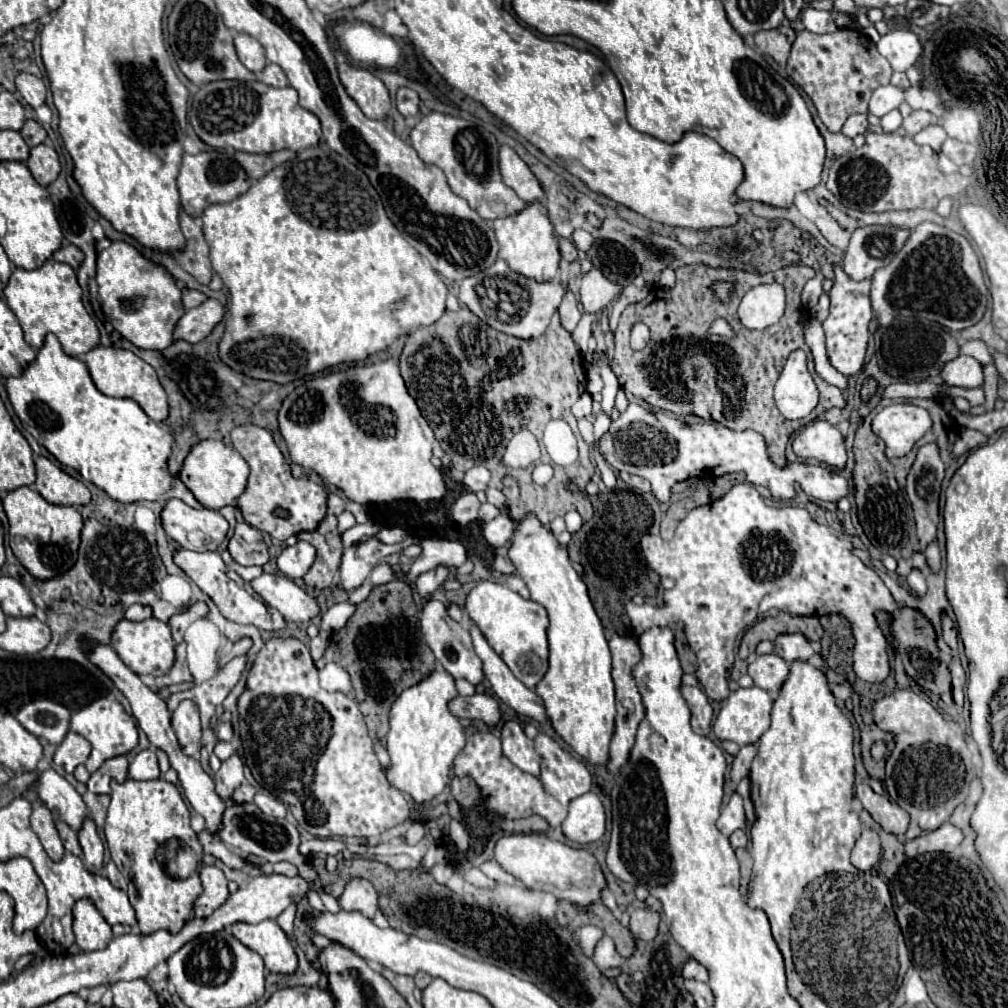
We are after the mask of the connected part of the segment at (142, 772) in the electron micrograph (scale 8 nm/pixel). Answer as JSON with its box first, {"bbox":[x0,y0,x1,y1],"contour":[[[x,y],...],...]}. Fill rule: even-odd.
{"bbox":[129,750,159,780],"contour":[[[153,750],[139,752],[133,762],[129,764],[129,778],[131,780],[155,780],[159,778],[159,766]]]}

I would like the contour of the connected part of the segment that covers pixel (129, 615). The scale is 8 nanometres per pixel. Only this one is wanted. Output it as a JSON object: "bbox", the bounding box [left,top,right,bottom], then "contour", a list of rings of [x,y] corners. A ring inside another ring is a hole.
{"bbox":[125,604,153,622],"contour":[[[133,604],[125,612],[125,618],[131,620],[131,622],[141,622],[141,620],[147,620],[151,616],[153,616],[151,614],[151,608],[149,606],[141,606],[141,604]]]}

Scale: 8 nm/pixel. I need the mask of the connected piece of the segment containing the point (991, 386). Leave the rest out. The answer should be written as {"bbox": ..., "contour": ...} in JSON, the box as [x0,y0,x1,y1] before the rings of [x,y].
{"bbox":[983,366,997,410],"contour":[[[985,366],[985,402],[983,402],[983,410],[993,410],[995,402],[997,402],[997,368],[995,366]]]}

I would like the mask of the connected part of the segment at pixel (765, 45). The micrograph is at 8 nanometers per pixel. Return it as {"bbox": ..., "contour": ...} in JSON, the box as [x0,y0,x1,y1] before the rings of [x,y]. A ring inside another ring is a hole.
{"bbox":[755,22,795,64],"contour":[[[789,22],[781,24],[779,28],[761,30],[761,32],[755,34],[755,46],[757,46],[763,54],[771,56],[777,64],[785,64],[785,62],[787,62],[793,40],[795,40],[795,32],[793,32],[793,28],[789,26]]]}

